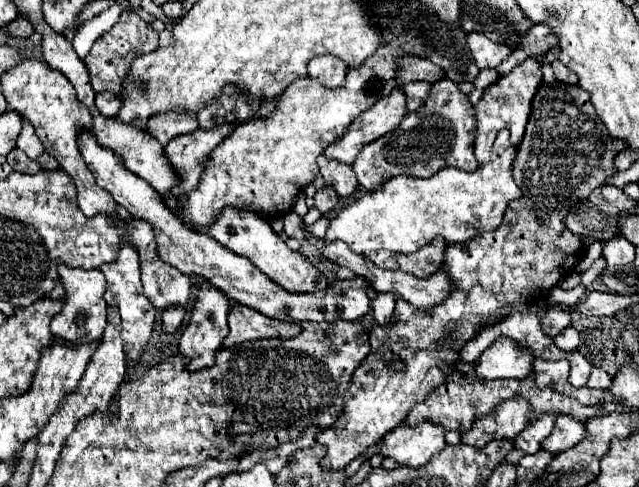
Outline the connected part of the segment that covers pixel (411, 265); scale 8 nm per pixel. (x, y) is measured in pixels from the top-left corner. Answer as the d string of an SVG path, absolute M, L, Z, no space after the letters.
M435 238L429 246L413 254L397 254L389 250L379 250L379 252L365 254L365 258L375 262L379 268L403 270L403 272L415 274L417 278L427 278L435 274L441 266L441 244L443 244L443 238Z

